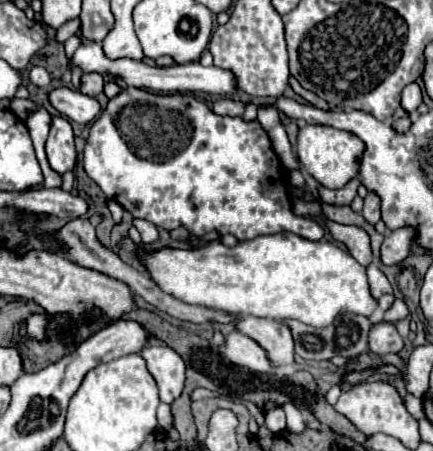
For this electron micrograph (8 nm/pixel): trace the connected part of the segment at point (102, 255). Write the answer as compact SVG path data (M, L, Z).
M76 218L76 220L68 222L68 224L58 232L58 238L68 244L70 250L68 250L66 256L68 256L70 260L78 262L78 264L84 266L84 268L96 270L96 272L100 272L100 274L106 274L106 276L110 276L110 278L116 278L116 280L128 284L134 294L142 296L146 302L150 302L152 306L156 306L158 310L162 310L162 312L166 312L166 314L170 314L170 316L176 316L176 318L180 318L180 320L188 320L188 322L196 322L196 324L204 324L204 322L208 322L208 320L234 322L234 318L228 316L228 314L222 314L222 312L216 312L216 310L210 310L210 308L204 308L204 306L192 306L192 304L186 304L186 302L182 302L182 300L178 300L178 298L174 298L174 296L162 292L160 286L158 286L152 278L140 274L138 270L134 270L132 266L128 266L126 262L122 262L112 250L104 248L104 246L98 242L92 224L90 224L88 220L84 220L84 218Z

